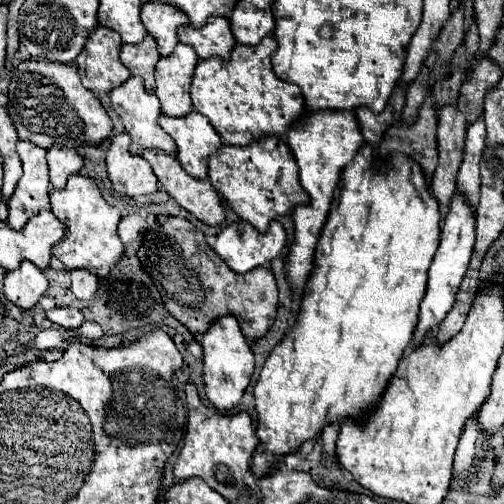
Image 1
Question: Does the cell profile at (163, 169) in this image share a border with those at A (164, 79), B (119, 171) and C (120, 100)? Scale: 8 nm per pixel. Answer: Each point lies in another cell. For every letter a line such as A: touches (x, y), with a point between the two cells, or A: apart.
A: apart
B: touches (152, 169)
C: touches (158, 150)

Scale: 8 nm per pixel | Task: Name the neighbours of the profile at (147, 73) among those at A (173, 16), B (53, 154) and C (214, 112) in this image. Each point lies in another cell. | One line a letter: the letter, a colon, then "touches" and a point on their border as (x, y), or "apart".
A: touches (155, 43)
B: apart
C: apart

